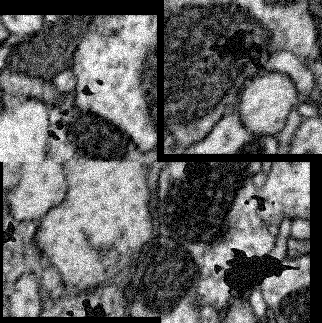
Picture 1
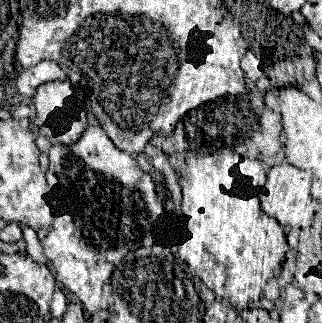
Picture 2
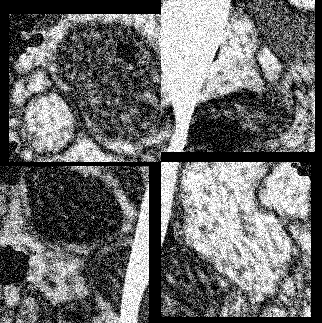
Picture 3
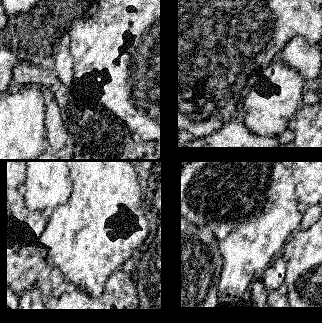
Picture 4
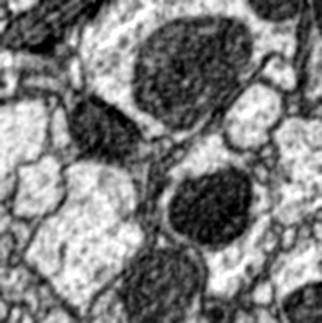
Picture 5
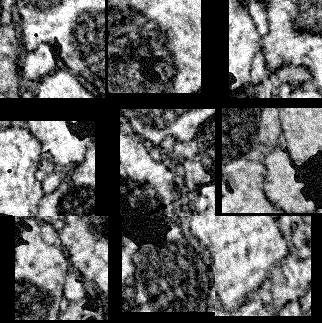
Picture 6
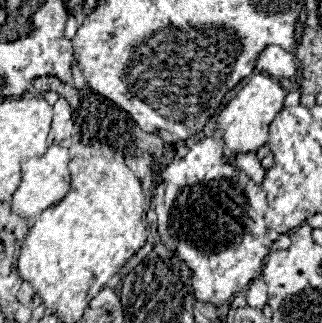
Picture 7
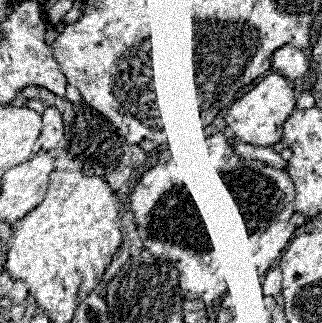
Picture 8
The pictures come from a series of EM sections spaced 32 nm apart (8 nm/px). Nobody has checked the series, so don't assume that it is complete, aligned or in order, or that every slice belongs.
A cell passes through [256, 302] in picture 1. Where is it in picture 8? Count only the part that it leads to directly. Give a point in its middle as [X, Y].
[272, 283]

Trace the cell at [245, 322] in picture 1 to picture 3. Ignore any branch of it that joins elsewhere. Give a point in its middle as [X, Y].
[29, 316]

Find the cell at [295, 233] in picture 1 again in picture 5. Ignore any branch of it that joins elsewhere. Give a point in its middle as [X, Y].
[321, 231]

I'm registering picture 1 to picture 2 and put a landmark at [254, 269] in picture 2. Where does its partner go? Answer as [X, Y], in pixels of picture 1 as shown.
[70, 257]

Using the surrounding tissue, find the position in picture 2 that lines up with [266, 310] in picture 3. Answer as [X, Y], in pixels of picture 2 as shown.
[250, 317]

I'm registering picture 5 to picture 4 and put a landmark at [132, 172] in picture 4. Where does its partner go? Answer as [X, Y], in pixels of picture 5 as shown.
[133, 180]

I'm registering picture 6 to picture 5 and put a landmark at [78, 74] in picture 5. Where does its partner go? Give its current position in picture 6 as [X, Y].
[257, 64]

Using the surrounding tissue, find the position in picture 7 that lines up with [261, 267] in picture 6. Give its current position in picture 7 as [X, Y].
[43, 280]

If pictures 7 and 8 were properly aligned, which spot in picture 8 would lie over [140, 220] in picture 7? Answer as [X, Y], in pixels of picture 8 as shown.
[114, 225]

